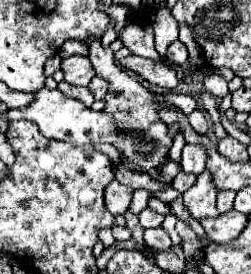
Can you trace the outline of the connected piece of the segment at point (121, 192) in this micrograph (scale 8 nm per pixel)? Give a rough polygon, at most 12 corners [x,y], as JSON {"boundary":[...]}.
{"boundary":[[113,180],[105,188],[105,206],[123,214],[131,204],[133,188]]}

